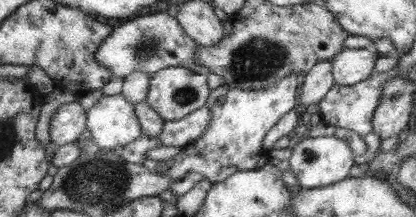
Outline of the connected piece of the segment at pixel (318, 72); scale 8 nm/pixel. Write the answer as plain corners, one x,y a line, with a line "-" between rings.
331,61
318,63
317,66
305,73
303,83
298,86
297,101
303,103
304,107
318,103
327,95
334,83
334,68
331,67

